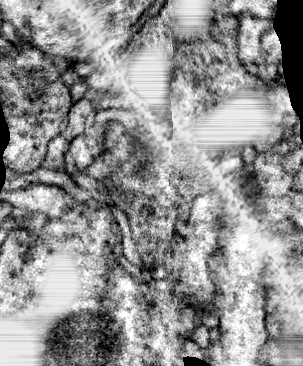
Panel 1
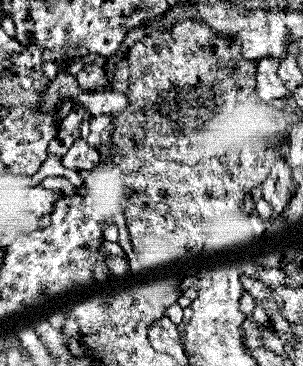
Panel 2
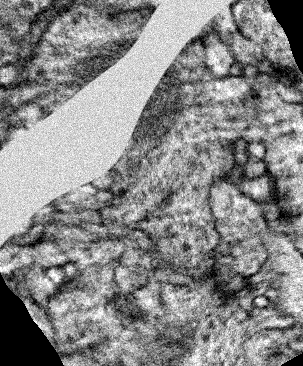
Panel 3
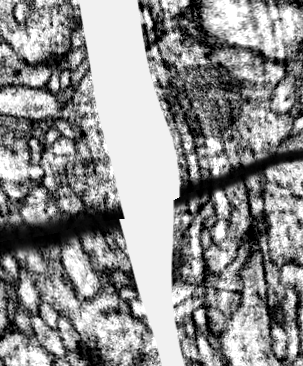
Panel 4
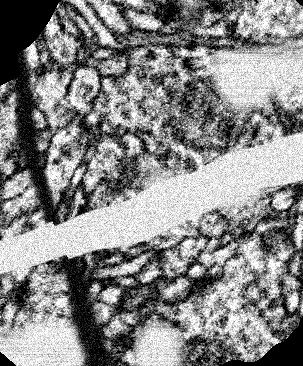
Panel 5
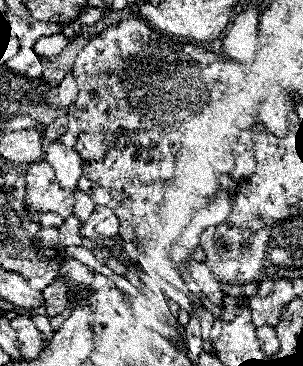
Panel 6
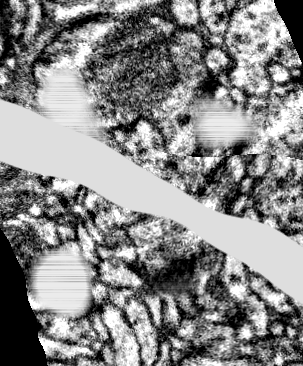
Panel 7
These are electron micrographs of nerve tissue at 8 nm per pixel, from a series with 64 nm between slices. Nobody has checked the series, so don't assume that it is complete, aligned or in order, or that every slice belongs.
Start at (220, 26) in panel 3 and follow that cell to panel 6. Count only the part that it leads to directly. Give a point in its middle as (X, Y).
(272, 21)

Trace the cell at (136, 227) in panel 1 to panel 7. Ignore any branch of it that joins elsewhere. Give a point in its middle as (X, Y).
(108, 74)

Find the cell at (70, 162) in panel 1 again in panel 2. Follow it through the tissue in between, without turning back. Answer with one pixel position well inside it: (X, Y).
(79, 157)

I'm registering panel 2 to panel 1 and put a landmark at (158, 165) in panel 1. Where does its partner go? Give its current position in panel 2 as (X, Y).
(157, 164)

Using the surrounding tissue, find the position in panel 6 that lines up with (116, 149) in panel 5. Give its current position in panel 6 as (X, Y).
(122, 180)

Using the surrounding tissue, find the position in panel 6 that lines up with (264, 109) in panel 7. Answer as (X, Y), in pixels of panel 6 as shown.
(278, 159)

